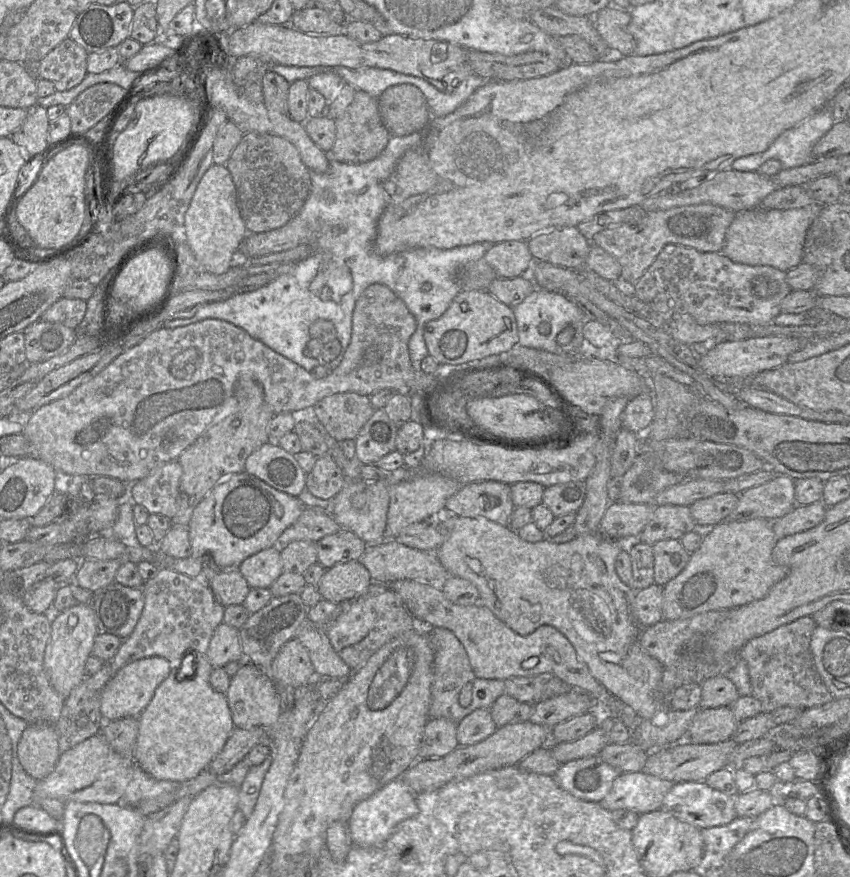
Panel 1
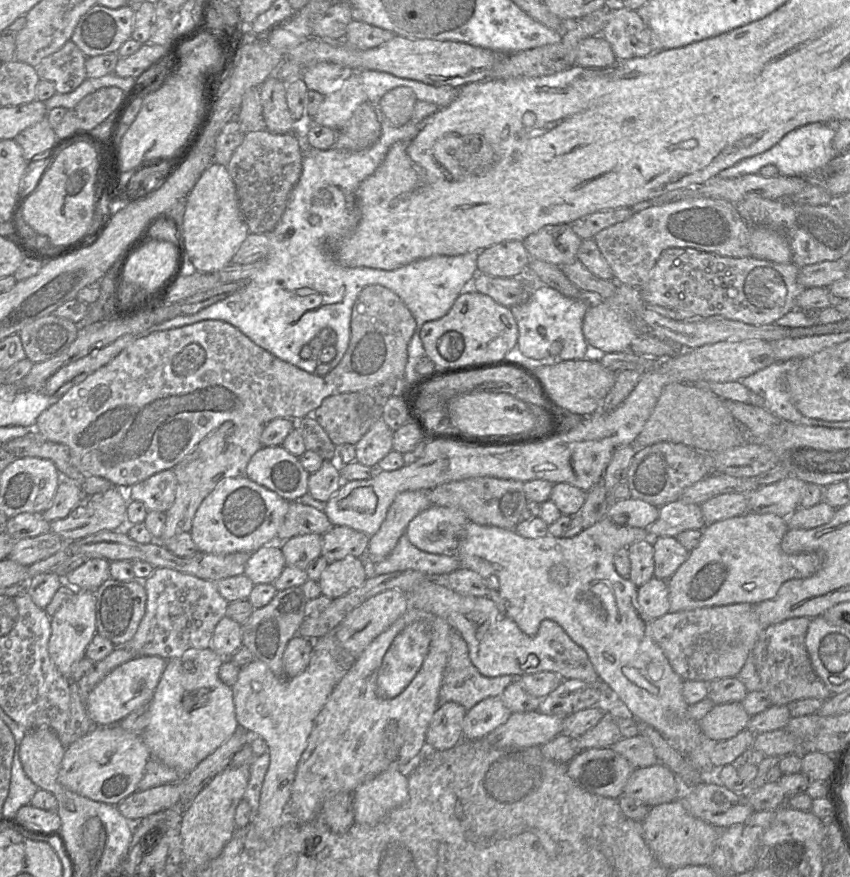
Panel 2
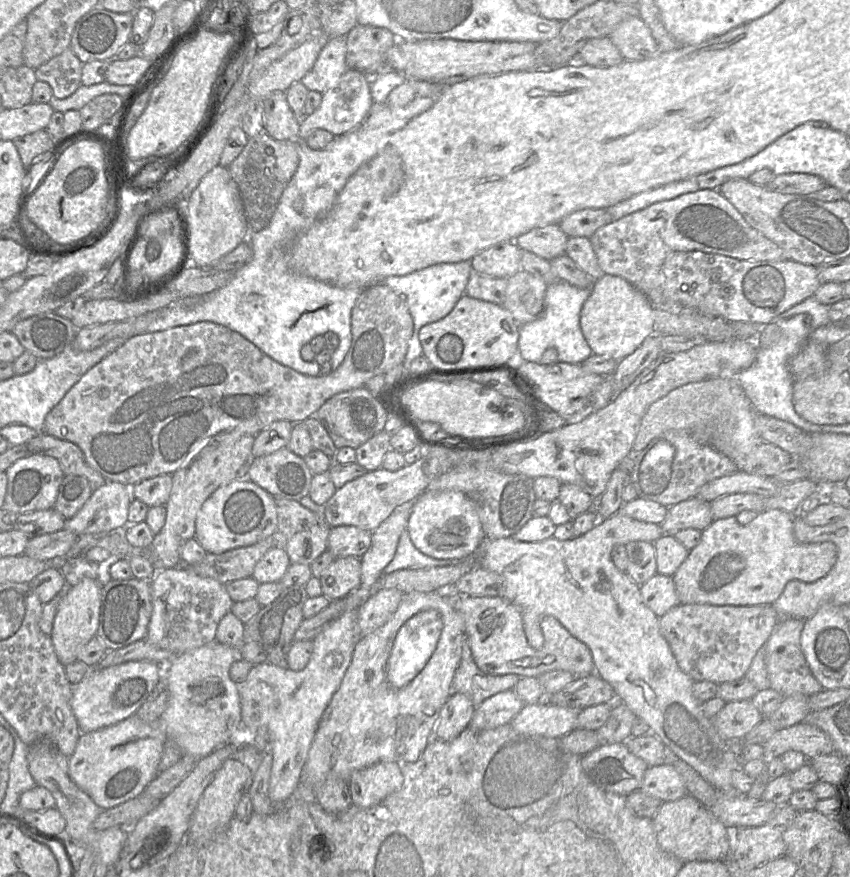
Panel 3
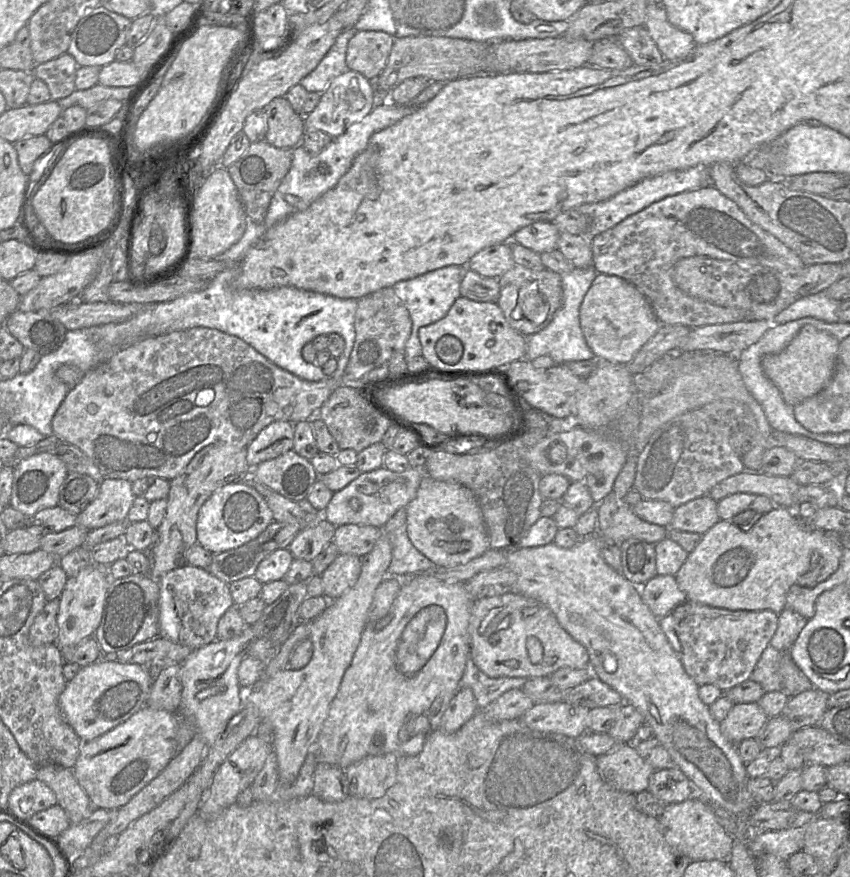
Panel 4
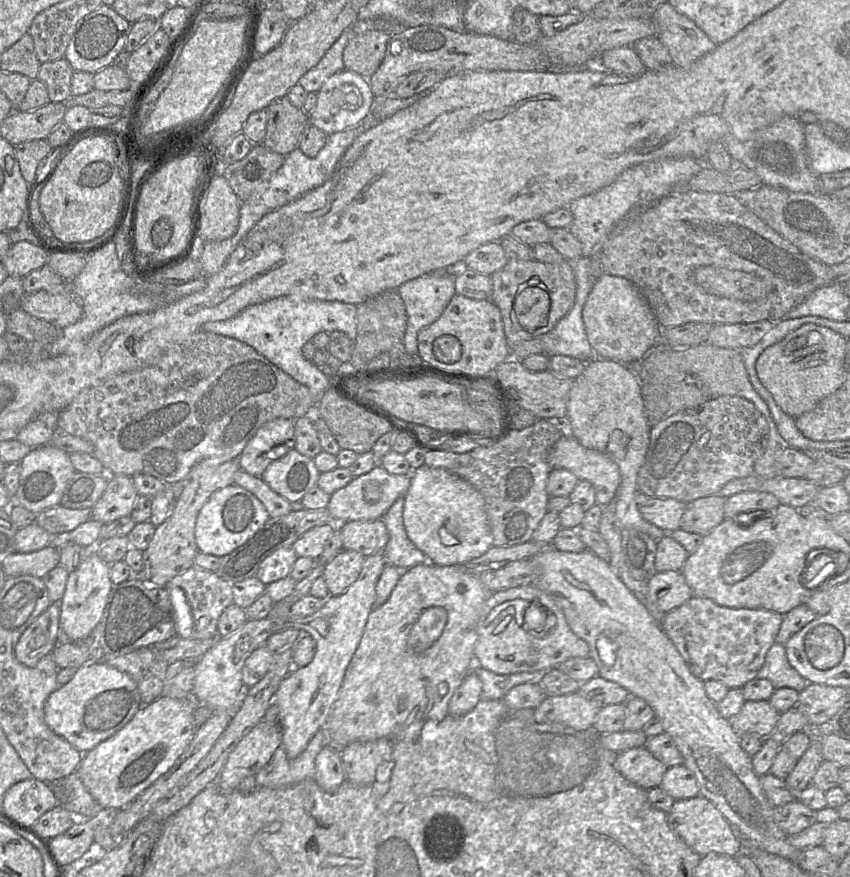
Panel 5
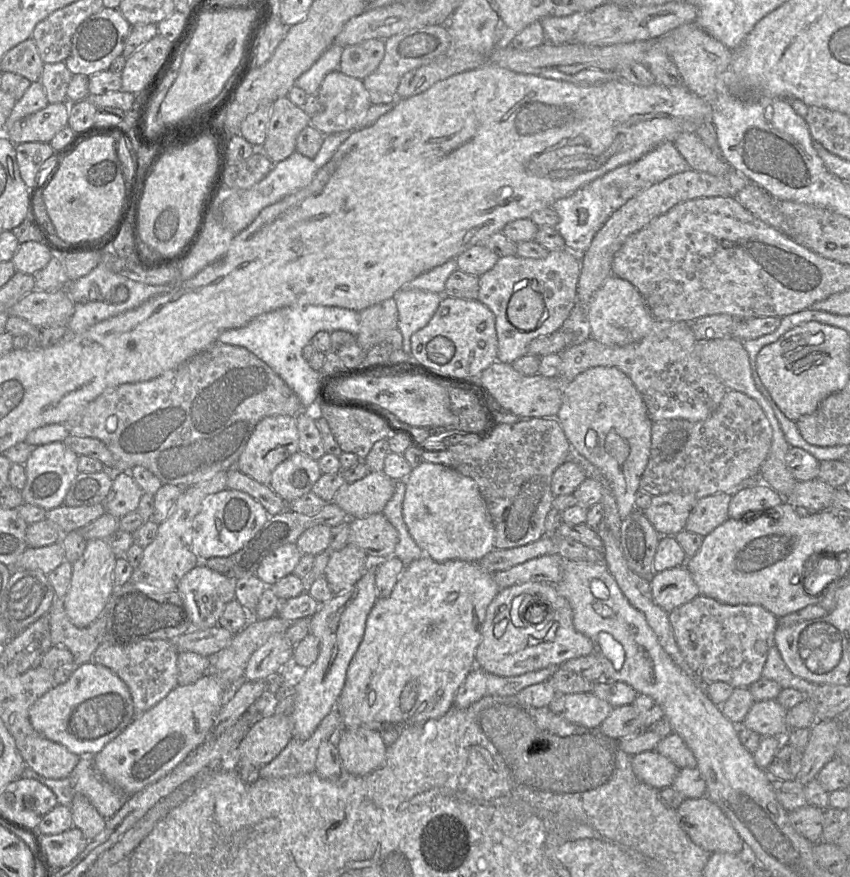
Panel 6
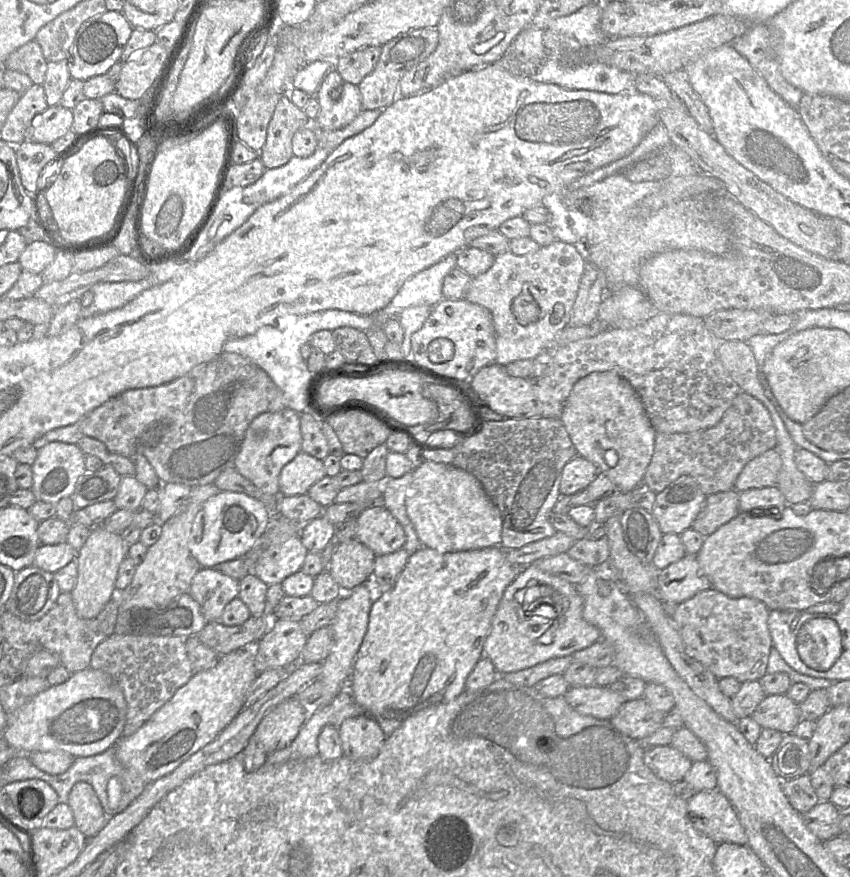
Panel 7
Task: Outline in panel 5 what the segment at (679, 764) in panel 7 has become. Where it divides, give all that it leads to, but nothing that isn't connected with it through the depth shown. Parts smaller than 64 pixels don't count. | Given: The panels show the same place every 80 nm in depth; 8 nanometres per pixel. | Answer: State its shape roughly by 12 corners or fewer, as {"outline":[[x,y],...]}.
{"outline":[[644,747],[619,753],[614,767],[645,790],[668,769]]}

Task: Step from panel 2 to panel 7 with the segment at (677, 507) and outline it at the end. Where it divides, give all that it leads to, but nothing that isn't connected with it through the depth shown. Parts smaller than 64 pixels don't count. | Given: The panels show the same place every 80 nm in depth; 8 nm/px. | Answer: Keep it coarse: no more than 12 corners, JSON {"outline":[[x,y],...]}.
{"outline":[[734,489],[707,496],[691,529],[711,535],[739,514]]}

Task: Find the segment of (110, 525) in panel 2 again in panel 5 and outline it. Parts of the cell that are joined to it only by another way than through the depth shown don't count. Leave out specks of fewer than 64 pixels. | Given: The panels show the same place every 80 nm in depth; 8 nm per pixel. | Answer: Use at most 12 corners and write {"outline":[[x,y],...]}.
{"outline":[[107,475],[91,519],[107,524],[131,514],[132,477]]}

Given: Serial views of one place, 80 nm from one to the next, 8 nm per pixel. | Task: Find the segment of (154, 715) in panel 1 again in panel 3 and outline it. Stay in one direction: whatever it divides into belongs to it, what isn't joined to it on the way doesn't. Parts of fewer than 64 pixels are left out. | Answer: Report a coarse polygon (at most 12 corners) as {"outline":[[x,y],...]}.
{"outline":[[213,641],[164,666],[167,739],[197,758],[245,736],[240,647]]}

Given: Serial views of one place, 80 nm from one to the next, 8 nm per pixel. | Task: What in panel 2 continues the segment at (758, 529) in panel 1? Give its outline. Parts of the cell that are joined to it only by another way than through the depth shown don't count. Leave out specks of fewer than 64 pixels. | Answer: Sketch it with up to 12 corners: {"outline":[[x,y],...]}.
{"outline":[[787,519],[707,524],[667,580],[670,612],[772,599],[822,566]]}

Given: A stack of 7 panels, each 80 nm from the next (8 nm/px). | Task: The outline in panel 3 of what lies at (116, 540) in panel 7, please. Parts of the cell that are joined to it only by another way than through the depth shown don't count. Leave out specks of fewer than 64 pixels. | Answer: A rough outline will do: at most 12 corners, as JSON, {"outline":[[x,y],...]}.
{"outline":[[100,579],[67,587],[51,640],[60,663],[96,635]]}

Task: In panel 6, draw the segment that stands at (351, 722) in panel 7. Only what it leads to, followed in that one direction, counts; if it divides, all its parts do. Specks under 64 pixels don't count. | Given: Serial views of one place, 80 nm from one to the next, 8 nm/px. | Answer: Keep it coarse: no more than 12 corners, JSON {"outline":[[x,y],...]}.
{"outline":[[343,729],[344,771],[370,774],[386,760],[378,730]]}

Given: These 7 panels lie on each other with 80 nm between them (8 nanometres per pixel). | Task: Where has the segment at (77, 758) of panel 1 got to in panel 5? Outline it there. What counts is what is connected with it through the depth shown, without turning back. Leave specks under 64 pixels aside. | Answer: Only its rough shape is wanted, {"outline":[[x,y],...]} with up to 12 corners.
{"outline":[[192,694],[160,696],[75,771],[106,812],[172,767],[196,733]]}

